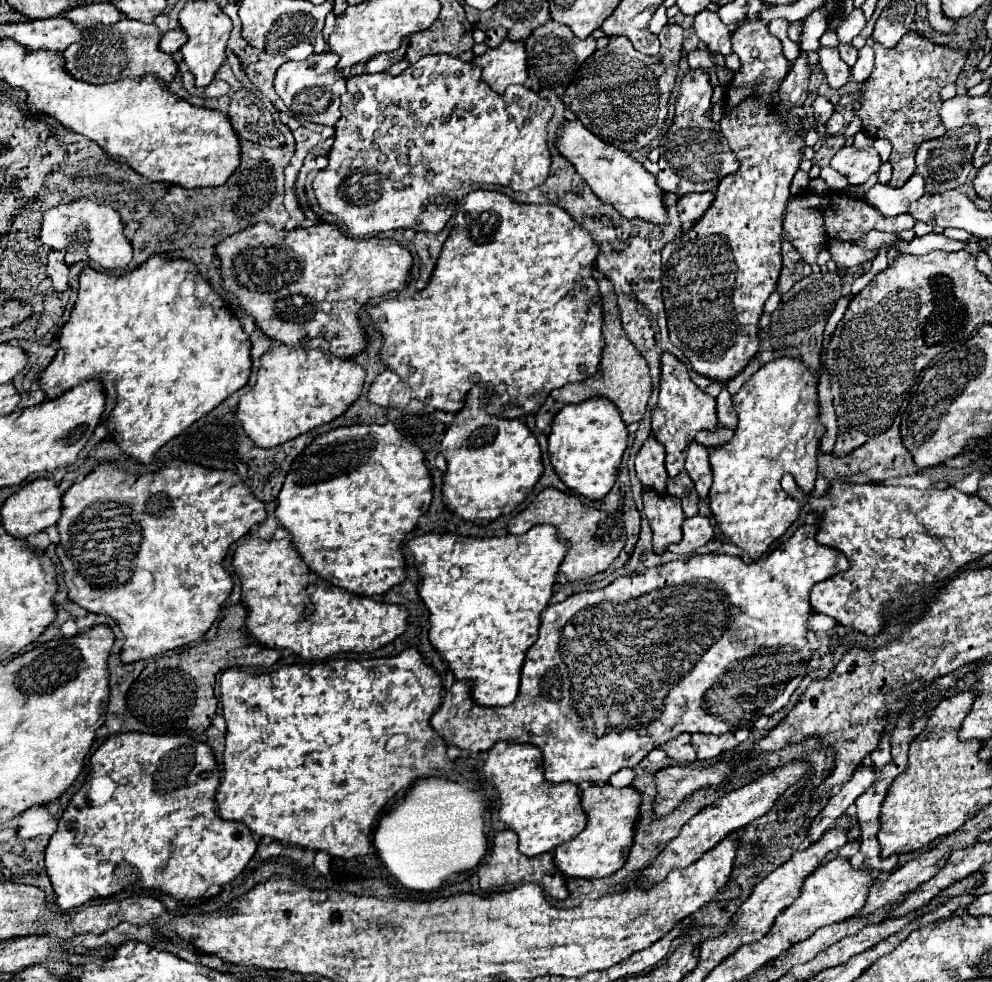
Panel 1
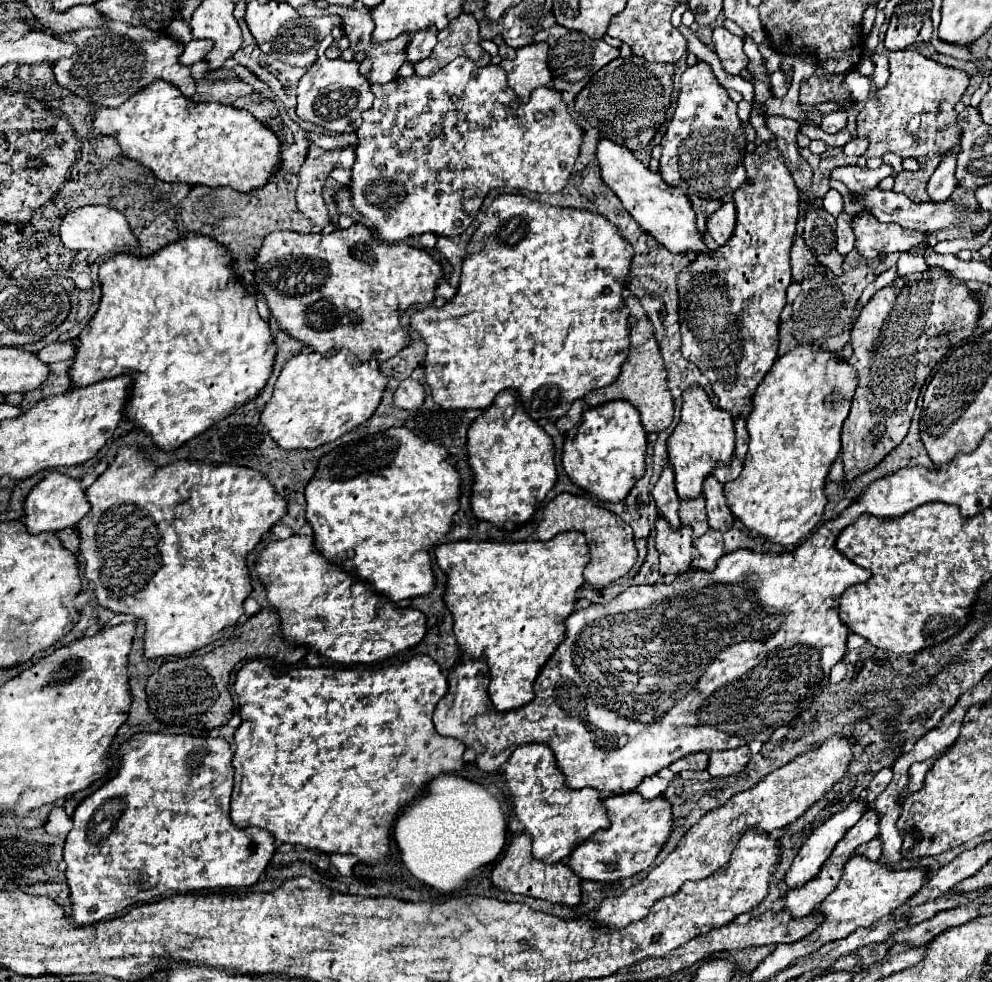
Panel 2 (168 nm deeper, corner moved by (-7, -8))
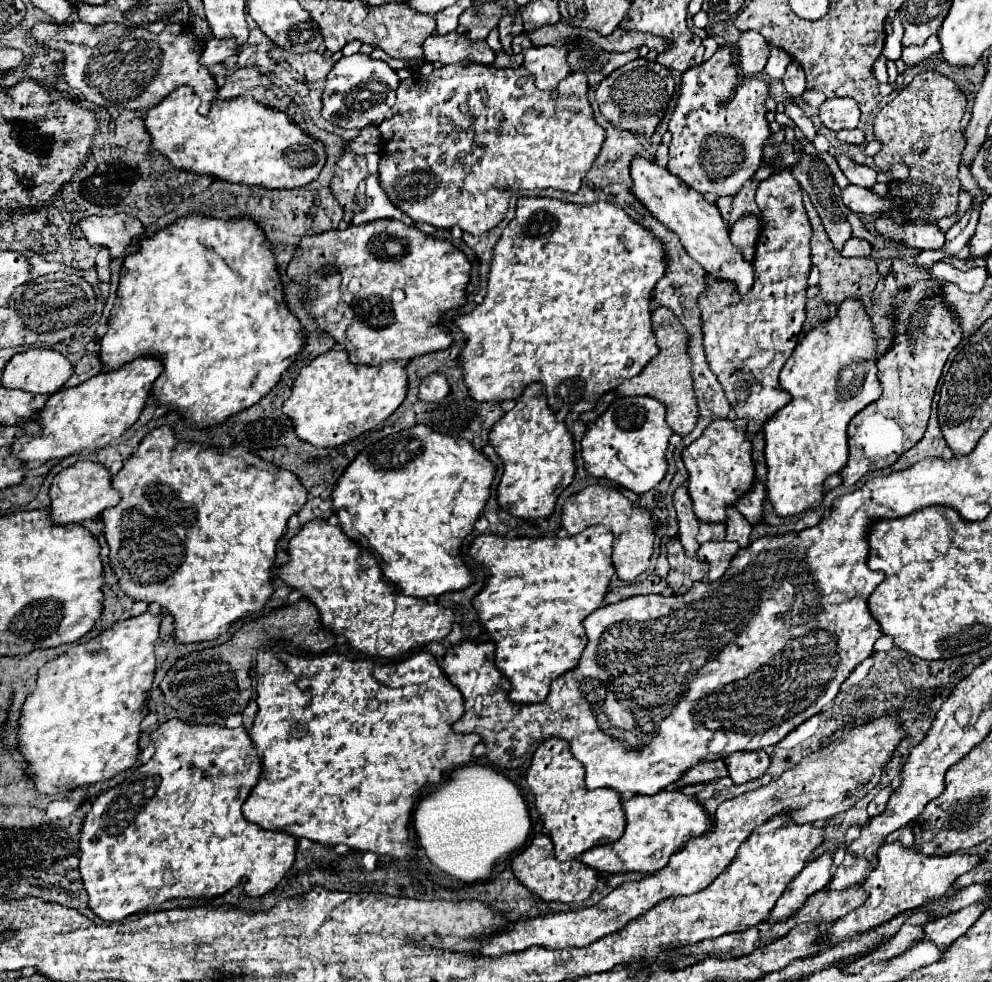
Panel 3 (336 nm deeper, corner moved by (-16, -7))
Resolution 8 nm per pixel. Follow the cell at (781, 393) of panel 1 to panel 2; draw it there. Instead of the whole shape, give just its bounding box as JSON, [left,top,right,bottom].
[725,346,857,546]

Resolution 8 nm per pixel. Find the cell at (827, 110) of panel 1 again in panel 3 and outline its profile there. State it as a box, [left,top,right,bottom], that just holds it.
[820,97,860,131]

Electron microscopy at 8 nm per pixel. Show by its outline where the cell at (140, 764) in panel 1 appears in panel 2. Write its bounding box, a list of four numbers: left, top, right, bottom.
[63,732,275,924]

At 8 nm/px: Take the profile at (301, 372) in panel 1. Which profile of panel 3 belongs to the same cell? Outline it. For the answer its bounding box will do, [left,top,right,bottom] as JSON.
[282,349,408,447]

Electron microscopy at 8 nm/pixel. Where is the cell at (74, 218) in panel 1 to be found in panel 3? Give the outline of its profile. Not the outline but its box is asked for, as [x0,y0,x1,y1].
[80,213,144,257]

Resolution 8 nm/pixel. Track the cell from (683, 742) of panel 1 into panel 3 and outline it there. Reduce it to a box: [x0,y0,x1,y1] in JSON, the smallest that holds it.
[676,761,728,787]

